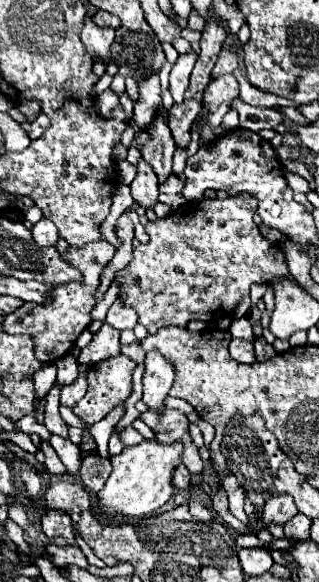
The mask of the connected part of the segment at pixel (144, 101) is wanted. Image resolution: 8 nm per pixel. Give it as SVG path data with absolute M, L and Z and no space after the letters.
M152 74L152 78L144 78L144 82L138 84L138 100L134 102L134 120L140 128L146 128L152 118L158 112L158 106L162 102L162 90L160 90L160 78L158 74Z

